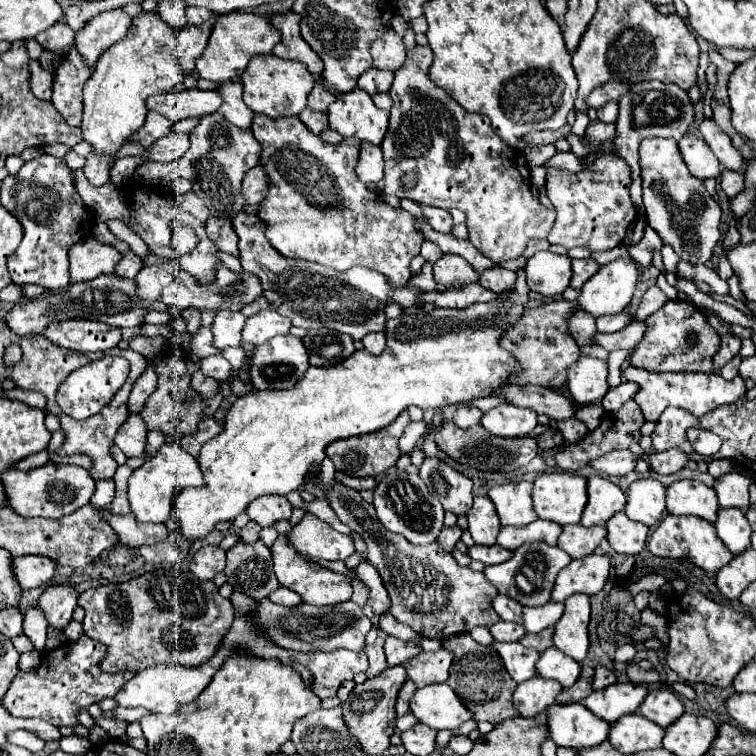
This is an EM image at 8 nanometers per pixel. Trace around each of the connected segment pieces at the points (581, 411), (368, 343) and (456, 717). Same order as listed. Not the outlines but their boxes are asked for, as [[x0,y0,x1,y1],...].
[[576,404,604,430],[362,332,386,354],[412,682,472,730]]

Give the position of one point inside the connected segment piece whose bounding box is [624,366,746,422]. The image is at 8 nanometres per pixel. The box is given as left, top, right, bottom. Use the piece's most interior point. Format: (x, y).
(697, 392)

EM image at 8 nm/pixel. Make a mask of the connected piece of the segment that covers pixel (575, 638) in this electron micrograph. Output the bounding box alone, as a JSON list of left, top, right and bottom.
[554,594,590,662]

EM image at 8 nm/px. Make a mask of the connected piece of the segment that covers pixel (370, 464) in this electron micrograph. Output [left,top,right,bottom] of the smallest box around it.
[326,412,410,478]

